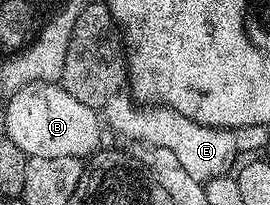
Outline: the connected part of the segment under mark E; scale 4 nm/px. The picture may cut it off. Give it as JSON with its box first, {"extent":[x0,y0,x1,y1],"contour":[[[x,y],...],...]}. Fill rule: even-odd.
{"extent":[102,91,238,183],"contour":[[[124,91],[109,97],[108,103],[103,107],[102,117],[109,128],[111,126],[116,132],[136,139],[142,145],[167,148],[183,164],[188,175],[203,183],[229,174],[238,153],[233,130],[196,123],[195,120],[188,119],[166,106],[137,103],[131,94]]]}

